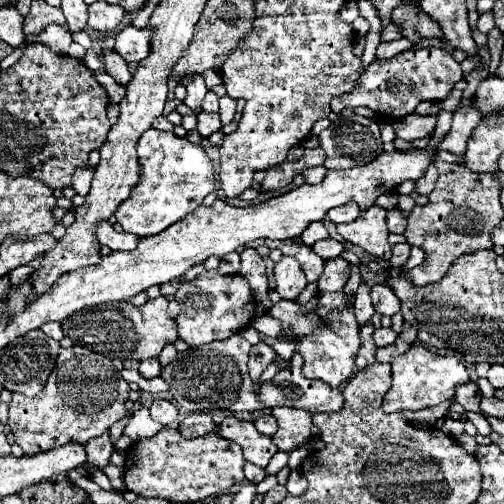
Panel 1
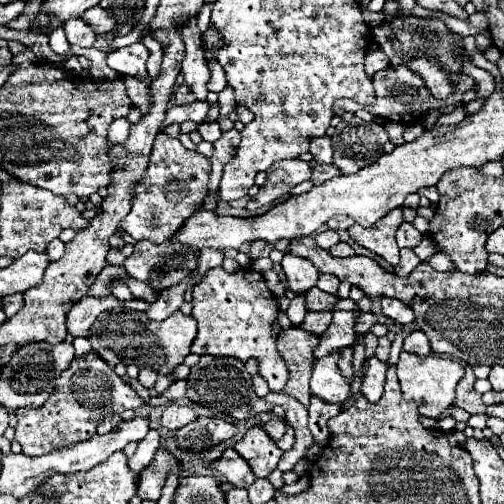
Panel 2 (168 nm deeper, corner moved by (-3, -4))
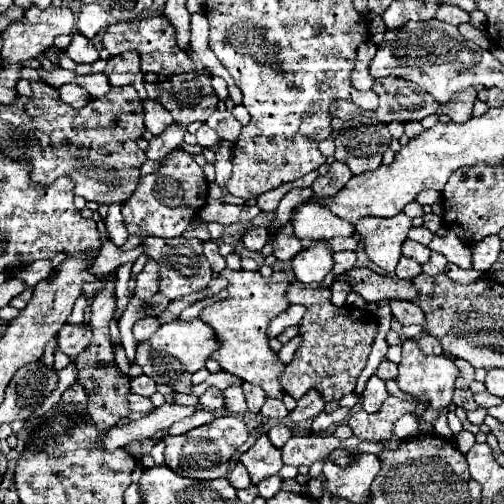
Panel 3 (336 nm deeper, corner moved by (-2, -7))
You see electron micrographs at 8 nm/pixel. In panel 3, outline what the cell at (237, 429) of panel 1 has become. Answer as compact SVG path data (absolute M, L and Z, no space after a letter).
M265 434L261 438L257 438L257 442L247 452L243 452L239 460L249 470L253 484L259 484L263 478L277 474L283 466L281 452L269 442L269 438Z

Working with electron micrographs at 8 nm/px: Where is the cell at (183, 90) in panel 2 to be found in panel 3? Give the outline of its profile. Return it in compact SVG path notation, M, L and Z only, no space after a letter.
M195 72L173 74L169 86L159 86L159 104L171 112L179 126L189 126L191 122L207 122L207 118L217 110L217 94L211 86L211 78Z

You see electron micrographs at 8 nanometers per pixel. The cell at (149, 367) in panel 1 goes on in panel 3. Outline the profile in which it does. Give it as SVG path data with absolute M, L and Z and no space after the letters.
M139 376L139 378L131 378L131 392L139 396L153 396L157 390L155 390L155 382L149 376Z

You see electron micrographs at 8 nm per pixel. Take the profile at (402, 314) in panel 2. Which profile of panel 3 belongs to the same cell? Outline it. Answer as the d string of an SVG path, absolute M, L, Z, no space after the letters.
M391 300L389 302L393 316L399 324L403 326L411 326L411 324L423 324L425 314L419 306L415 306L415 302L407 302L407 300Z

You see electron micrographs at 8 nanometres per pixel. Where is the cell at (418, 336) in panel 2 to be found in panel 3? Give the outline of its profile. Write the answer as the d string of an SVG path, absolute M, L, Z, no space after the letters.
M425 334L423 338L419 338L417 344L419 344L419 348L421 348L425 354L441 354L441 352L443 352L441 342L435 340L435 336L431 336L431 334Z

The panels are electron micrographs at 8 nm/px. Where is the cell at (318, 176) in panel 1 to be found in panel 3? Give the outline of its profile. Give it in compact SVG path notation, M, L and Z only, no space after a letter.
M333 162L331 170L325 176L319 176L313 182L313 192L317 196L317 200L327 200L333 198L349 180L351 180L353 172L349 170L347 164L343 162Z

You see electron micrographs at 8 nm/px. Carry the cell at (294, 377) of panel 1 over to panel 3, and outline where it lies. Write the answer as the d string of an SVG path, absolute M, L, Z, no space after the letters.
M339 408L339 410L331 412L331 414L321 412L319 416L315 416L315 420L313 420L313 424L311 424L311 432L313 432L313 434L323 434L323 432L327 432L333 424L339 424L341 418L347 418L347 410L345 410L345 408Z

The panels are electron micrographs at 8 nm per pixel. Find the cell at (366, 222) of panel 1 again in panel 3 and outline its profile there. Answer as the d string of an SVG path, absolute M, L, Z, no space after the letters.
M403 212L393 218L367 216L355 224L355 232L365 238L363 244L369 258L389 274L395 272L409 228L411 218Z

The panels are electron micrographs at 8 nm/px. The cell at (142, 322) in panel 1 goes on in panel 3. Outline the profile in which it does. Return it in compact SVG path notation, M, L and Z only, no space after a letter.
M195 318L191 322L181 322L181 320L173 320L163 324L151 340L137 344L137 364L143 368L143 372L153 378L157 384L167 384L173 388L173 392L181 392L181 394L191 394L193 384L191 384L191 376L201 370L207 362L207 358L211 358L211 354L219 348L219 338L215 334L215 330L205 324L203 320Z

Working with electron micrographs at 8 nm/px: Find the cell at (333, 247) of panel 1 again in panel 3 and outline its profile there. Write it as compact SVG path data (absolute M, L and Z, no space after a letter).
M335 252L335 268L333 274L343 274L349 272L355 266L355 252Z

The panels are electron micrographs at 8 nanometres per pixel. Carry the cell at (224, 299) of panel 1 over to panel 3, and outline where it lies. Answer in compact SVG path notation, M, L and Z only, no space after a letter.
M225 268L221 276L229 280L227 292L233 296L213 302L211 306L203 308L203 312L199 314L201 320L211 324L211 328L219 332L221 346L219 346L219 352L215 352L215 356L211 358L217 360L225 372L231 372L245 382L261 386L269 398L283 398L285 392L277 376L279 372L283 372L285 366L277 360L275 352L271 352L269 348L267 324L271 322L271 318L275 318L279 312L285 312L291 306L291 302L287 300L287 288L289 288L287 274L273 272L269 278L265 278L257 270L255 272L249 272L249 270L233 272Z

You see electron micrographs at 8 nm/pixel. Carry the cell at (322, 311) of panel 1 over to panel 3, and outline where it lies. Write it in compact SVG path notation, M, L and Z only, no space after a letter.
M311 390L311 392L307 392L301 400L297 400L295 410L289 412L289 420L295 422L295 424L299 424L299 422L303 422L303 420L315 418L317 414L323 412L323 408L325 408L323 398L319 396L319 392Z

